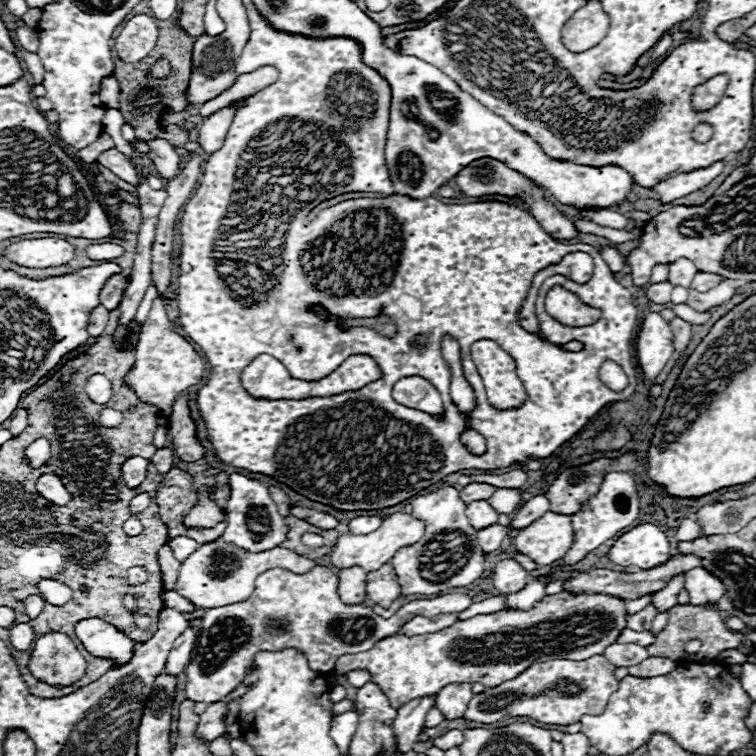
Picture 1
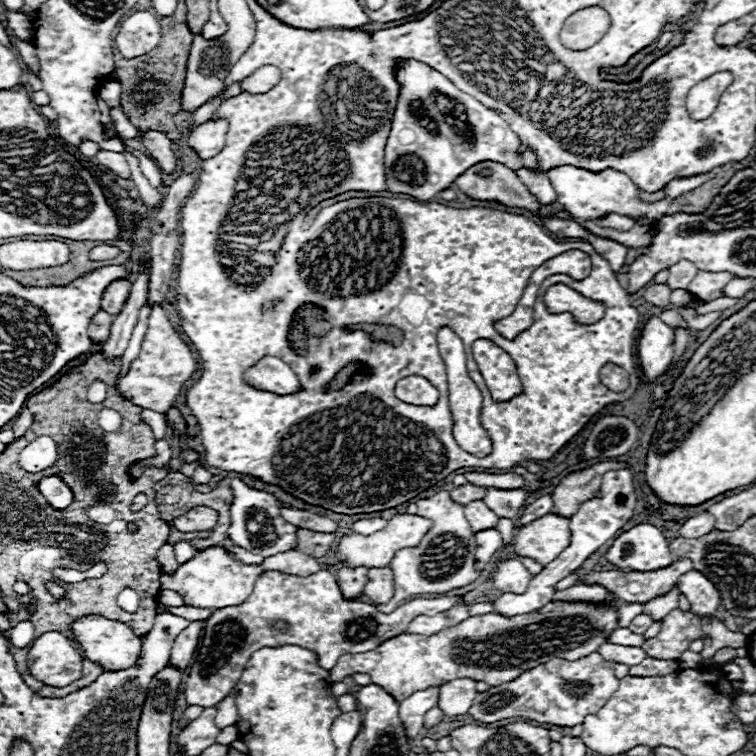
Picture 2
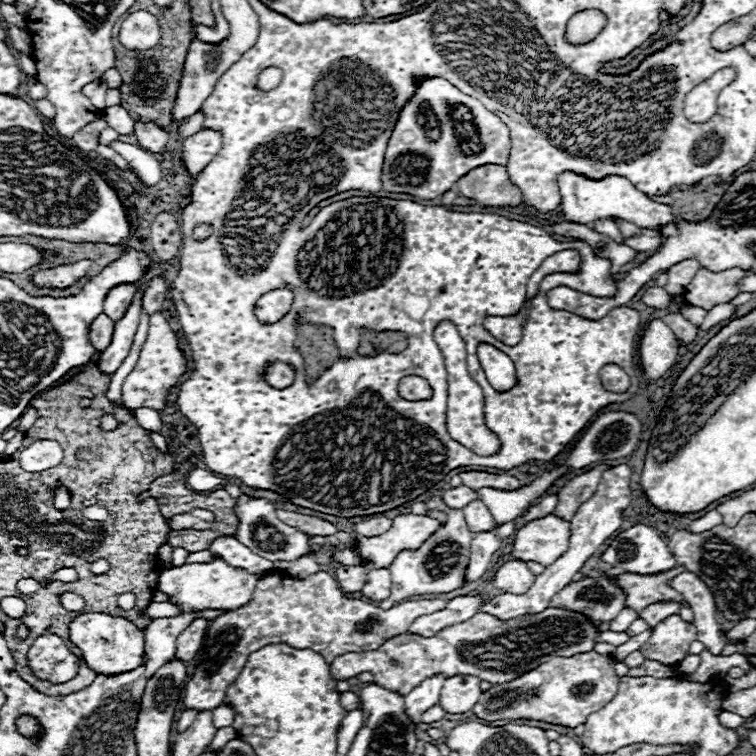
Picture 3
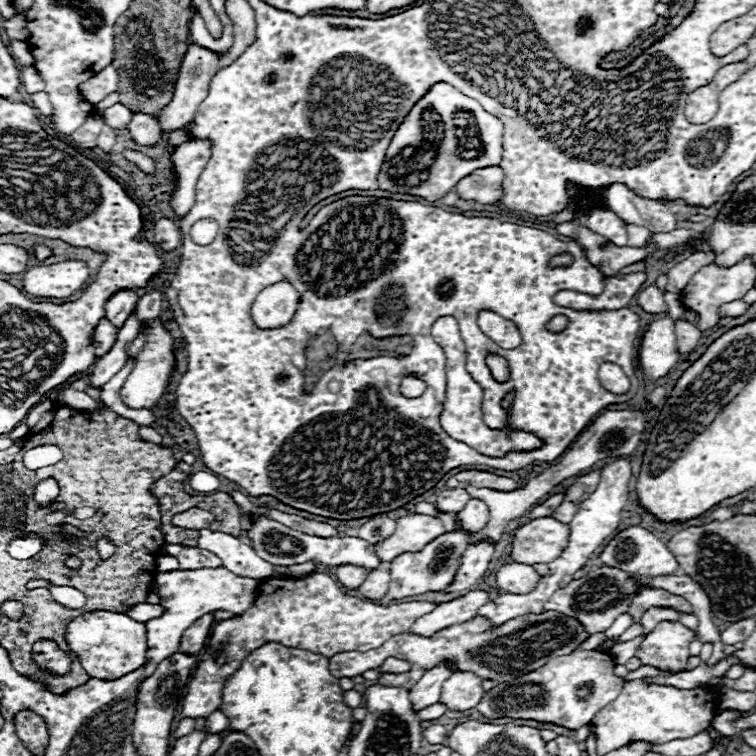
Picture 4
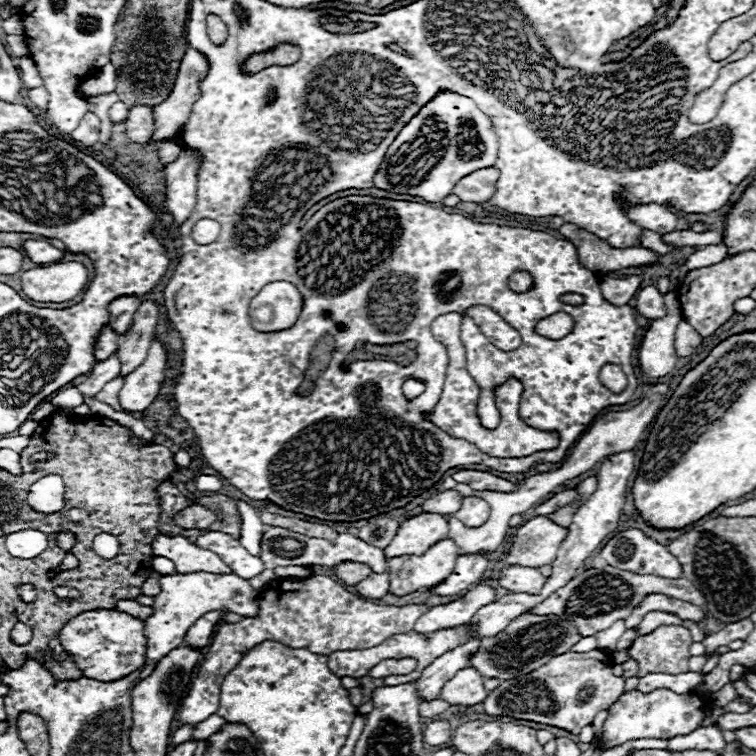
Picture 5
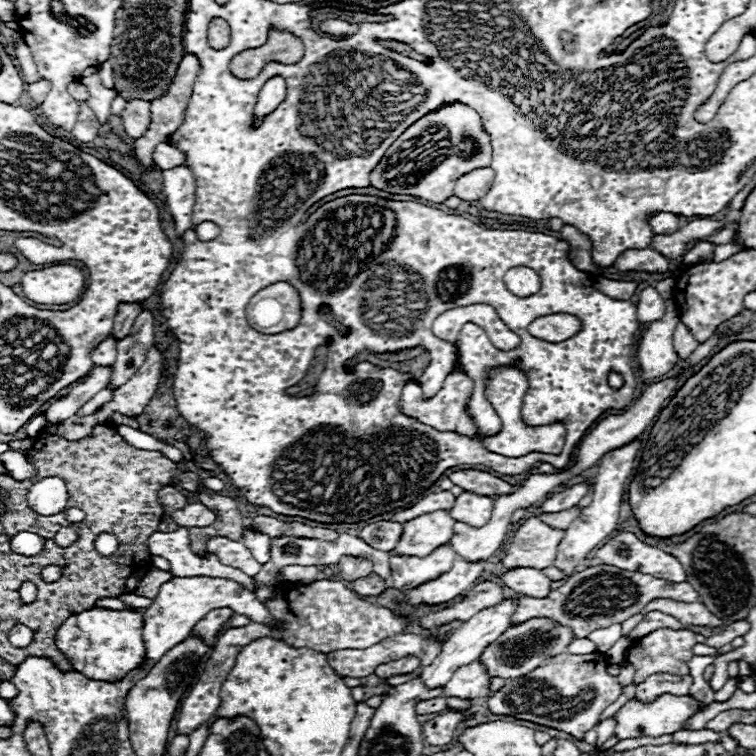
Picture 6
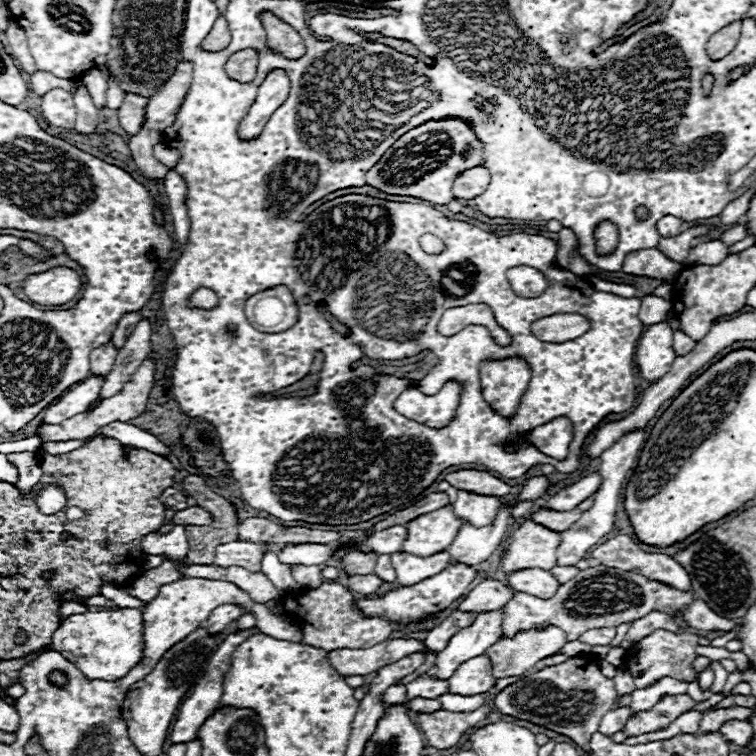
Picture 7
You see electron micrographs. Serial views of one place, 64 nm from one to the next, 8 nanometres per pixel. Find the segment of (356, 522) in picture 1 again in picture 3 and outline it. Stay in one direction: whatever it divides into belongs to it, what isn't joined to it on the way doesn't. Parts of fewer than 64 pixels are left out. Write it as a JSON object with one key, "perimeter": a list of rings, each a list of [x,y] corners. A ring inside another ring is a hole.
{"perimeter":[[[372,516],[368,522],[356,524],[356,534],[360,534],[360,536],[380,536],[380,534],[388,532],[390,526],[392,526],[392,520],[390,518]]]}

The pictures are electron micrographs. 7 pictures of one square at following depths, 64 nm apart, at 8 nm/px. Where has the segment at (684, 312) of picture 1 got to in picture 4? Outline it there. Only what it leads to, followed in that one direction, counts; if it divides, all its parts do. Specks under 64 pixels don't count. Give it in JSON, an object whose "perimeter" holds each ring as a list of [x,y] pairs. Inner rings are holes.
{"perimeter":[[[736,300],[736,302],[722,306],[722,314],[724,316],[742,316],[748,308],[750,308],[750,304],[746,304],[744,300]]]}

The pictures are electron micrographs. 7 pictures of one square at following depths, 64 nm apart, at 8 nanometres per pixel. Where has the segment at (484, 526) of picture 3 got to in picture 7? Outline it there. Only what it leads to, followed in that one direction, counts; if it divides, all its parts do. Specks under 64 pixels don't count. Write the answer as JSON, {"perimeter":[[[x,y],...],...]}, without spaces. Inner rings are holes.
{"perimeter":[[[460,490],[454,506],[456,516],[462,516],[472,526],[490,526],[496,520],[498,510],[502,508],[502,500],[498,496],[482,496],[474,492]]]}

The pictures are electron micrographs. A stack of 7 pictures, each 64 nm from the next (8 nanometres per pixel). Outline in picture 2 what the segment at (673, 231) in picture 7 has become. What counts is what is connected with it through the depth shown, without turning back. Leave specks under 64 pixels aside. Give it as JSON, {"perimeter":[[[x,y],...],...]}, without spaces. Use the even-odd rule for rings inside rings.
{"perimeter":[[[560,166],[550,170],[550,180],[554,184],[554,190],[558,192],[558,202],[564,206],[564,210],[574,218],[574,220],[598,220],[604,218],[608,214],[620,214],[620,216],[628,216],[628,218],[646,218],[648,224],[654,224],[656,220],[662,220],[668,214],[668,206],[678,194],[684,194],[700,184],[704,184],[706,180],[710,180],[716,172],[708,172],[708,174],[700,174],[700,176],[692,176],[692,178],[678,178],[672,180],[664,186],[663,191],[666,197],[660,202],[644,202],[638,196],[638,188],[634,186],[634,182],[616,170],[604,170],[604,172],[586,172],[582,168],[574,168],[574,166]]]}

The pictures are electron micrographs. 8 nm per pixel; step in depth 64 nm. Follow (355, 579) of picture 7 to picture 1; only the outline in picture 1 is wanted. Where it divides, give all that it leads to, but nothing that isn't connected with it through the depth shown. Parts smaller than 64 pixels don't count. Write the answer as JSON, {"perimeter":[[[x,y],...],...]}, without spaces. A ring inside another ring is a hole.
{"perimeter":[[[384,564],[382,568],[368,572],[366,596],[384,608],[388,608],[400,596],[400,586],[390,564]]]}

